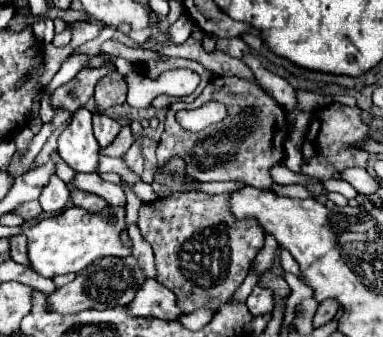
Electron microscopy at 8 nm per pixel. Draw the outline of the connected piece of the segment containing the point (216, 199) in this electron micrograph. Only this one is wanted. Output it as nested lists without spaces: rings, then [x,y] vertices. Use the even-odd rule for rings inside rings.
[[[188,192],[172,194],[170,198],[158,198],[156,202],[142,204],[138,228],[146,242],[150,242],[156,256],[158,282],[178,294],[178,304],[192,312],[202,306],[222,306],[238,290],[248,274],[248,266],[264,246],[264,230],[256,218],[236,218],[230,212],[230,194],[206,194]]]

